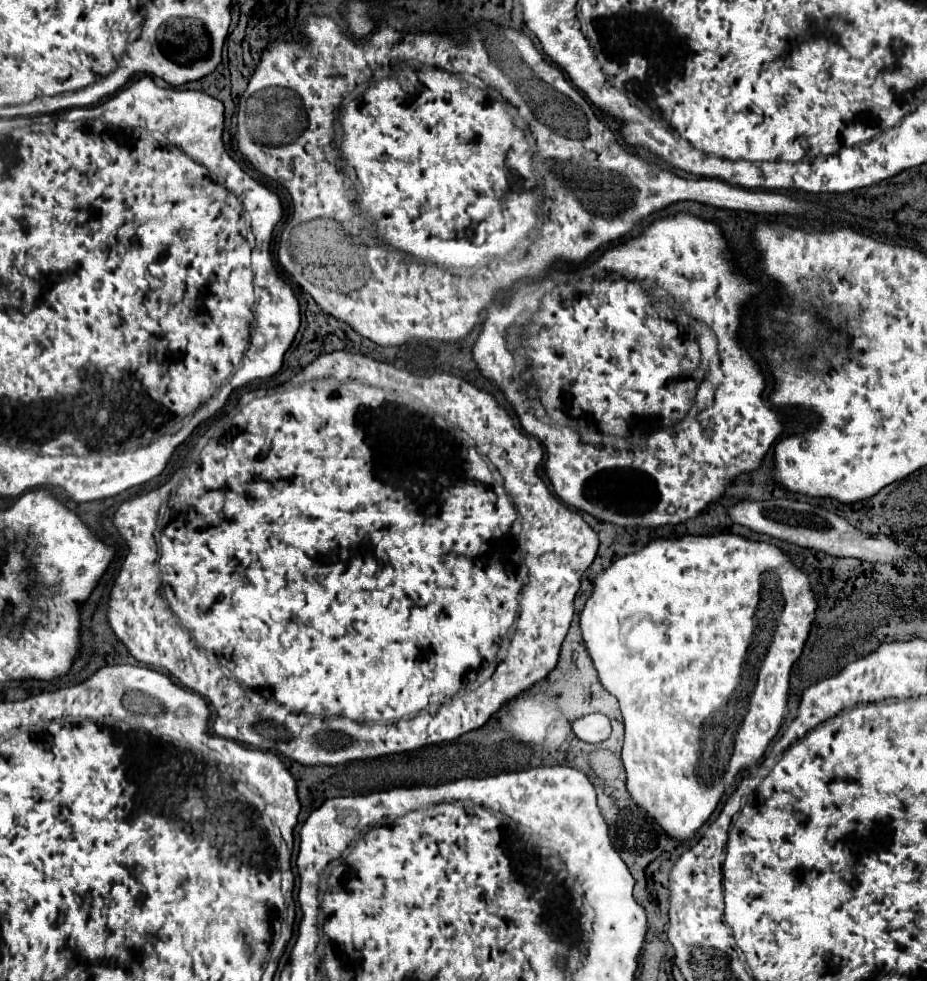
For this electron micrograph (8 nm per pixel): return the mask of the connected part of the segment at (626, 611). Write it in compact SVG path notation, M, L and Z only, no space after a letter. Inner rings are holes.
M715 534L715 536L683 536L683 538L661 538L649 542L643 550L623 556L617 562L613 562L611 568L607 568L601 576L595 580L595 590L591 598L587 600L583 612L581 612L581 632L587 646L589 656L593 658L593 664L599 672L599 680L605 686L609 694L613 694L623 712L625 720L625 744L621 752L621 760L627 772L627 790L631 798L675 840L689 840L695 836L699 826L707 822L707 818L717 808L721 796L725 794L725 788L735 782L735 776L743 770L753 766L769 746L769 742L779 732L779 726L783 722L783 714L787 710L787 692L789 692L789 676L795 660L799 658L805 638L809 636L809 626L813 622L817 602L815 594L809 588L809 578L803 574L797 566L789 562L789 558L777 548L767 542L753 542L745 540L735 534ZM729 610L769 610L769 614L736 614ZM645 612L651 616L651 626L655 628L657 642L645 646L643 650L631 654L623 646L619 638L621 624L627 616Z

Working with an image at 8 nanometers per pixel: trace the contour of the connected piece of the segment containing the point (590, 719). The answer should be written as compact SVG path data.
M589 714L573 724L575 736L579 736L585 742L597 744L609 738L611 734L611 722L605 714Z

